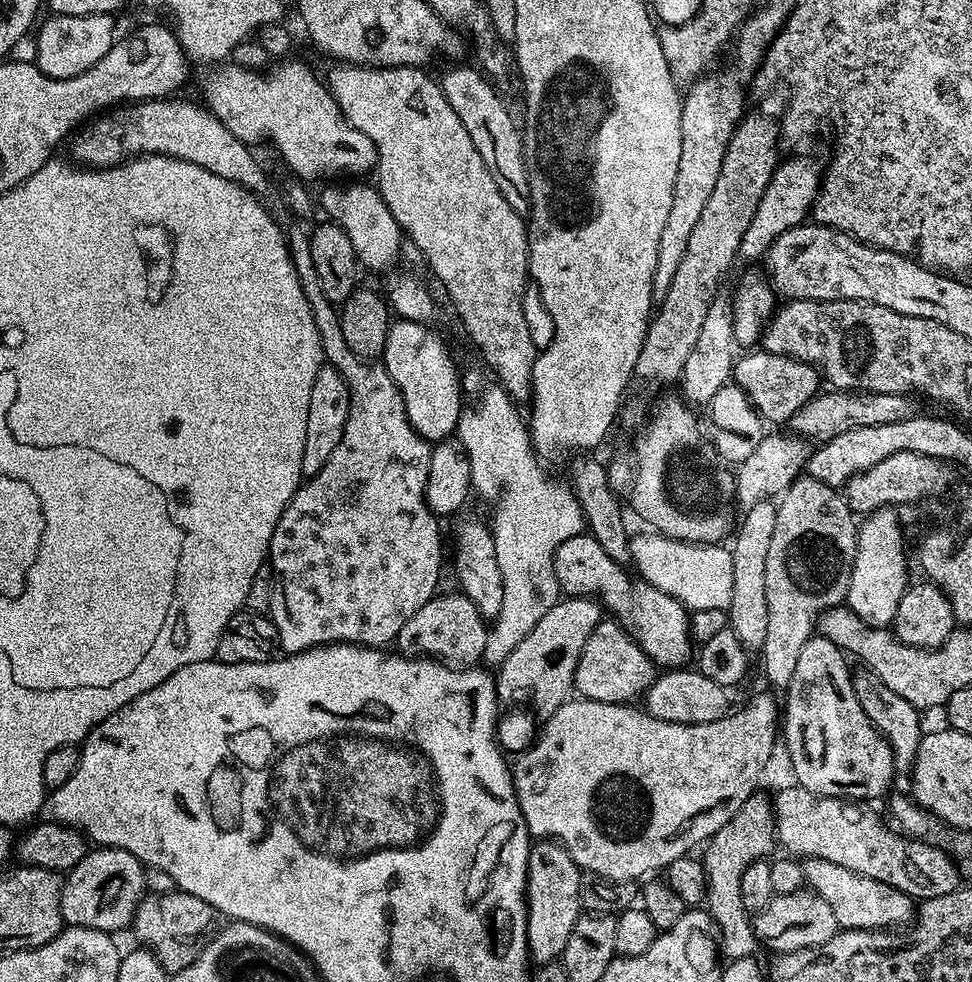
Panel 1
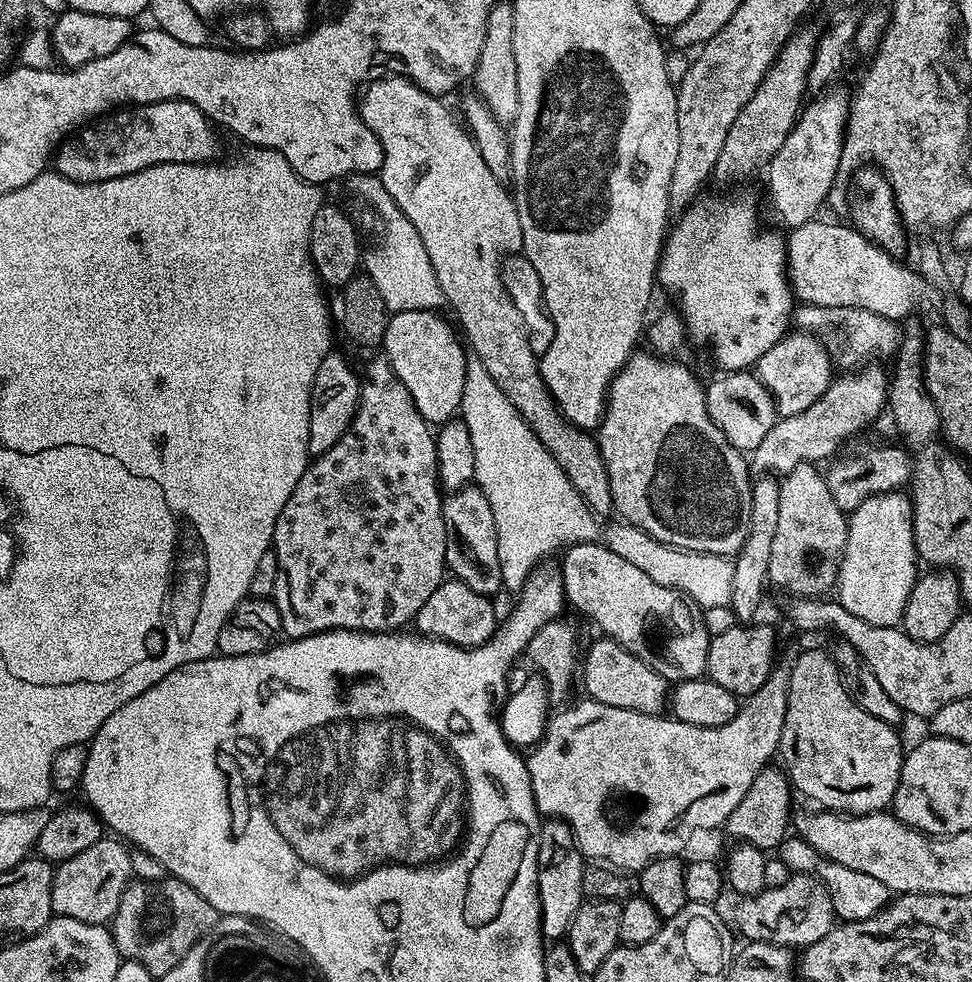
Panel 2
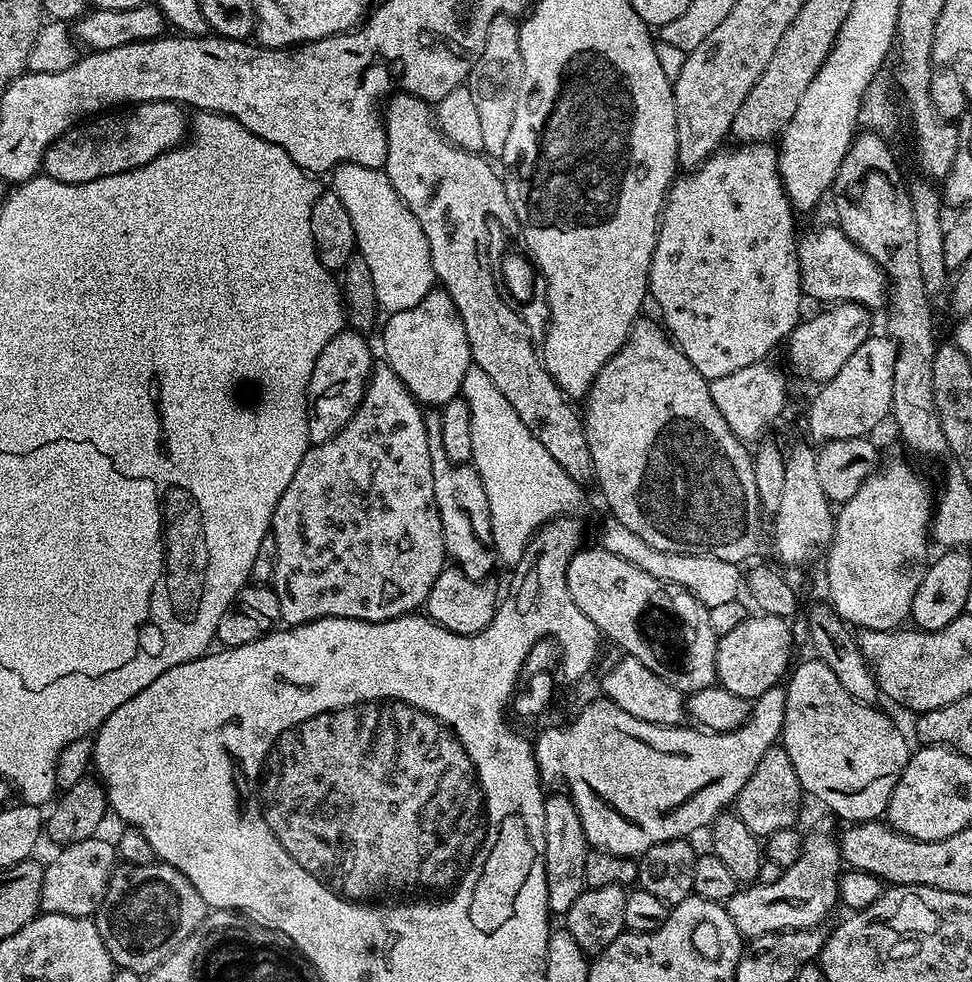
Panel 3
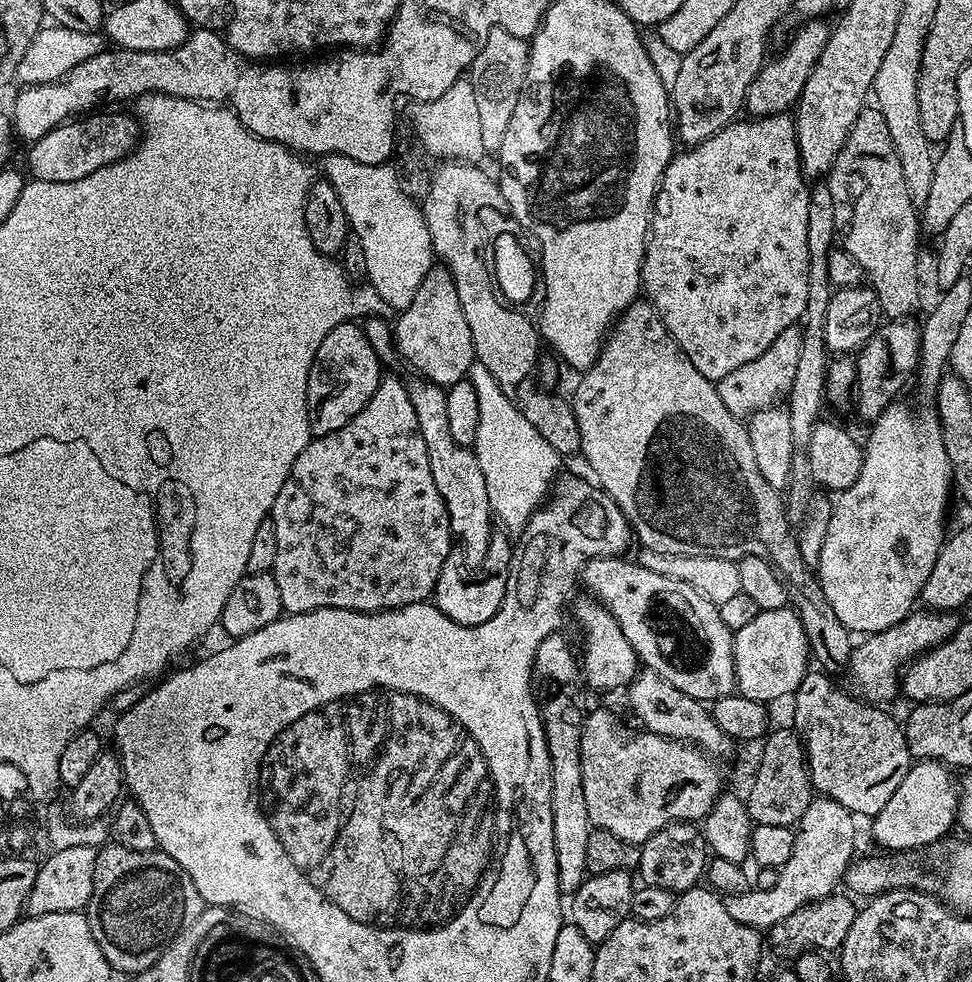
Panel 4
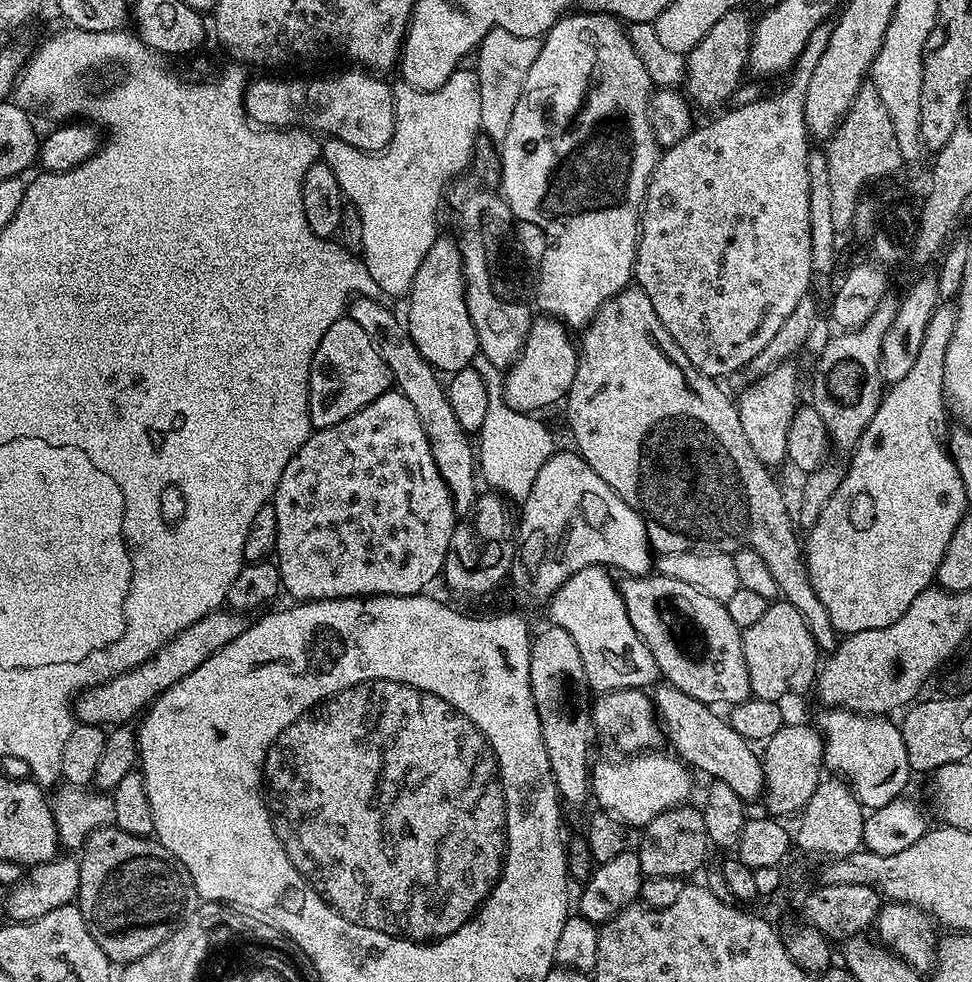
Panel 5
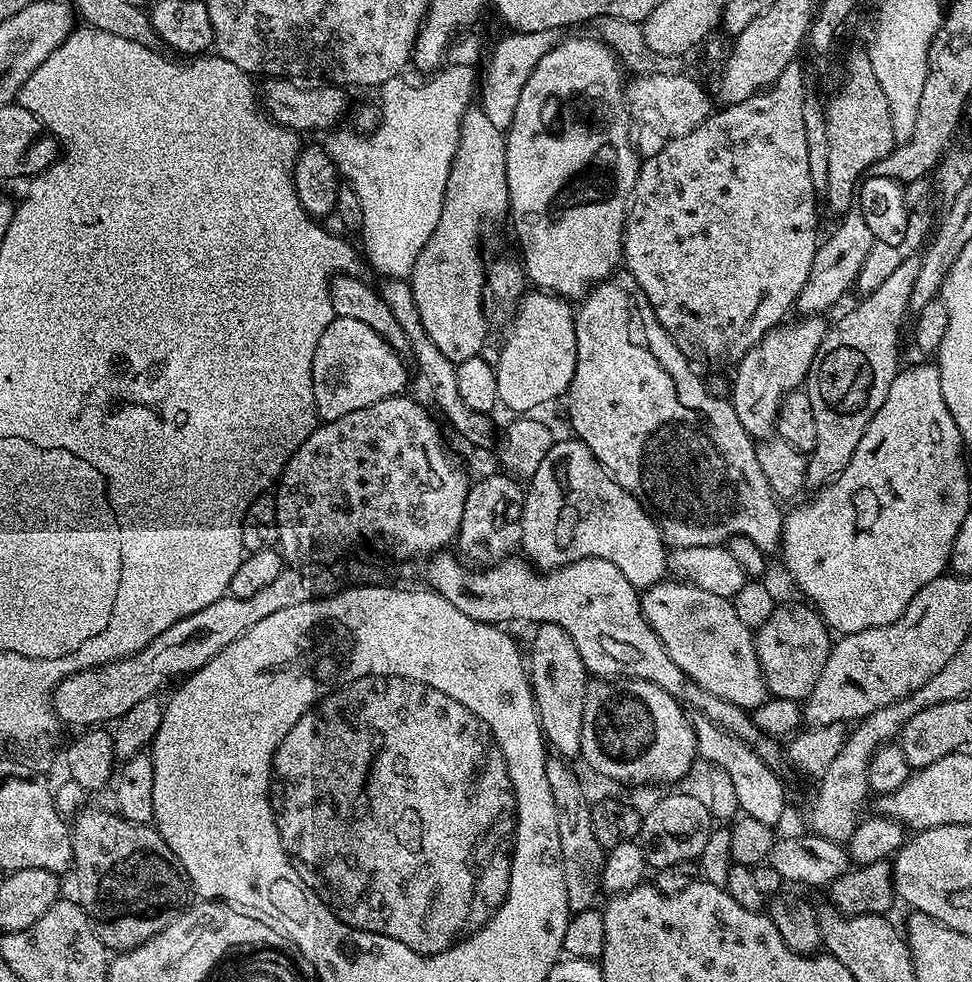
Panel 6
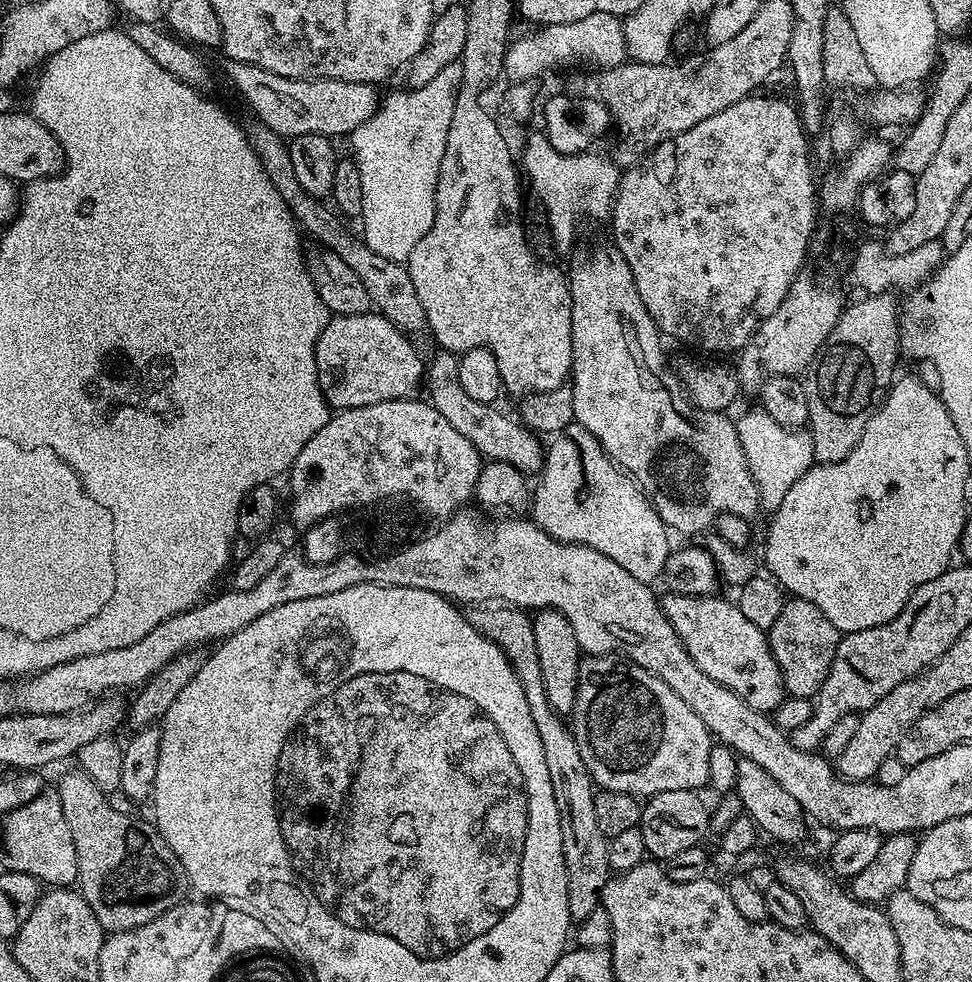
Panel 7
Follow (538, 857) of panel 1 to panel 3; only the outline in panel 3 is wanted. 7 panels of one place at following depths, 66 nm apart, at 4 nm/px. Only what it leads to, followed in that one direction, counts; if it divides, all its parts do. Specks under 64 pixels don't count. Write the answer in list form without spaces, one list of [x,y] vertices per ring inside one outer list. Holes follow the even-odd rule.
[[[567,794],[545,795],[544,817],[546,818],[546,890],[548,906],[553,913],[565,914],[573,906],[574,900],[586,889],[586,854],[590,845],[582,830],[582,818]]]

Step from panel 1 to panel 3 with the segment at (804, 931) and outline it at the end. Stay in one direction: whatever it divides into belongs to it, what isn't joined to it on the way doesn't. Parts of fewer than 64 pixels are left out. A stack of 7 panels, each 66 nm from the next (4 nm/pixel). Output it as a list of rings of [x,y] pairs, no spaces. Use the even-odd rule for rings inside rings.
[[[824,832],[807,833],[804,836],[804,852],[794,862],[794,866],[783,869],[778,882],[762,884],[753,883],[751,886],[741,887],[726,902],[730,922],[738,926],[740,935],[745,938],[755,938],[771,932],[793,932],[807,928],[821,927],[824,919],[832,912],[832,907],[837,907],[840,898],[840,878],[842,875],[842,857],[837,837],[827,836]]]

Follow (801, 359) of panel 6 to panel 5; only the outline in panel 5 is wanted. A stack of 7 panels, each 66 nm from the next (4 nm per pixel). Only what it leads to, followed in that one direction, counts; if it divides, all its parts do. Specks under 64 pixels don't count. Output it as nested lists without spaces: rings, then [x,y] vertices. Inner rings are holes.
[[[782,363],[763,376],[753,379],[752,385],[736,400],[738,418],[742,418],[742,431],[746,433],[754,454],[758,454],[758,458],[766,466],[783,465],[788,455],[786,434],[789,433],[790,422],[798,407],[796,391],[800,388],[794,364]]]

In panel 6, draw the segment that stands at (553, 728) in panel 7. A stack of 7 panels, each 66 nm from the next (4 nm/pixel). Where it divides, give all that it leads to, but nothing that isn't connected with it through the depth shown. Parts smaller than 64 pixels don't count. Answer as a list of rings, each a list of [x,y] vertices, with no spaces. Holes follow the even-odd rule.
[[[549,758],[546,762],[546,782],[550,782],[550,794],[554,794],[568,910],[575,914],[591,909],[596,904],[596,895],[601,895],[606,849],[598,842],[598,838],[594,838],[592,804],[584,797],[579,778],[564,764],[567,763],[563,759]]]

